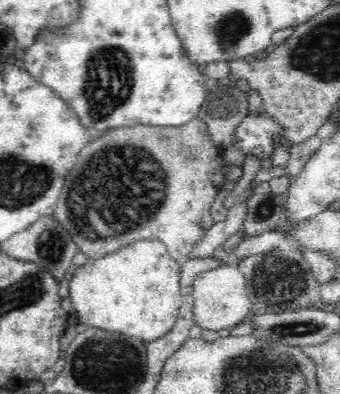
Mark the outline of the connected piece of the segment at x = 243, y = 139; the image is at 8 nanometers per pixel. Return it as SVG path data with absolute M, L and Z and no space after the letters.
M265 111L262 115L247 115L242 118L234 132L232 144L236 144L243 150L245 156L253 154L259 158L270 157L274 152L274 134L279 134L283 144L291 148L292 144L287 142L283 136L282 127Z

